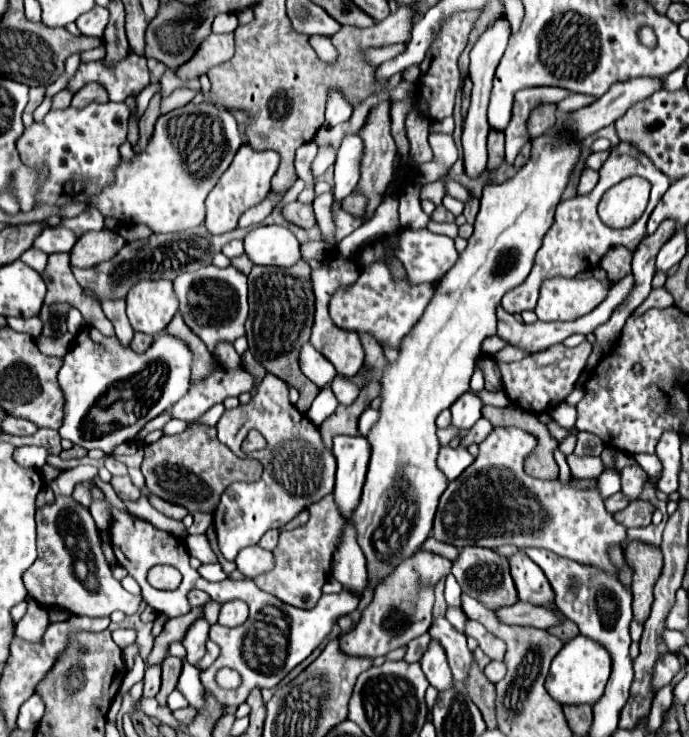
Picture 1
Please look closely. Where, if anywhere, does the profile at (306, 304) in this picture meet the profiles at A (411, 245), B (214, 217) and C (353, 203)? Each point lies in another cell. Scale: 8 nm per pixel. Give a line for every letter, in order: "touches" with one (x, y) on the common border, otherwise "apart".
A: apart
B: apart
C: apart

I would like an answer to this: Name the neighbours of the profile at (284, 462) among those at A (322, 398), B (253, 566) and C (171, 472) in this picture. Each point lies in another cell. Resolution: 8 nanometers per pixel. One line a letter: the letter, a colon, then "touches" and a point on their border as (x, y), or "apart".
A: touches (310, 420)
B: touches (243, 549)
C: touches (242, 481)

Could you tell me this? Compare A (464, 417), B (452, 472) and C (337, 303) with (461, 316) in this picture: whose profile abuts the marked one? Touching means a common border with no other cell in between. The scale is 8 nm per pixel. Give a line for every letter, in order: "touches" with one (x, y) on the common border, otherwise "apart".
A: touches (458, 398)
B: touches (438, 466)
C: touches (420, 317)

